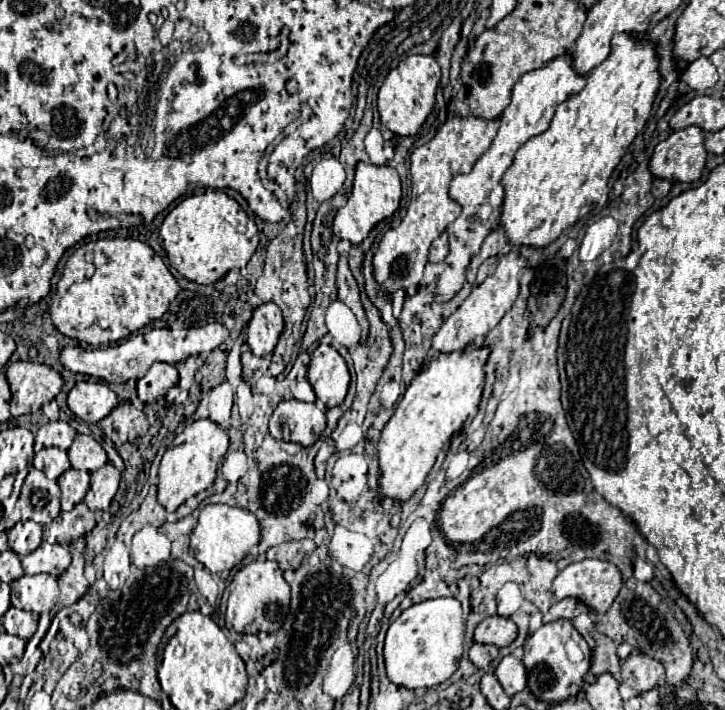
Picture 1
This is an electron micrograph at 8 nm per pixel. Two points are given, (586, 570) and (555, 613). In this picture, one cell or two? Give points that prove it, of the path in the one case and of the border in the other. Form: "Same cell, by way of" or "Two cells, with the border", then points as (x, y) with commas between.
Two cells, with the border (557, 601), (563, 600), (564, 598), (576, 597), (579, 598), (584, 604), (586, 604), (586, 606), (589, 606), (591, 610)

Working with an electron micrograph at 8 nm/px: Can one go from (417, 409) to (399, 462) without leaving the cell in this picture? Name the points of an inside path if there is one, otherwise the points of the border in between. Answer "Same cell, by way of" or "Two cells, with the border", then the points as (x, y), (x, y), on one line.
Same cell, by way of (394, 452)

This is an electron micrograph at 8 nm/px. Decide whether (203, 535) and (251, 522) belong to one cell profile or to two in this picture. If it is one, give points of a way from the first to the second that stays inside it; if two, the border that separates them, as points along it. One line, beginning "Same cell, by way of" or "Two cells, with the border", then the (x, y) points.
Same cell, by way of (226, 527)

